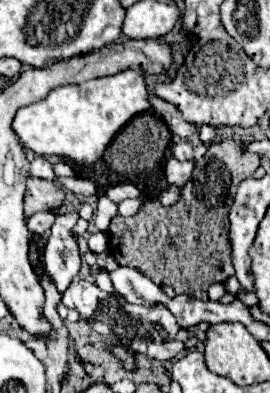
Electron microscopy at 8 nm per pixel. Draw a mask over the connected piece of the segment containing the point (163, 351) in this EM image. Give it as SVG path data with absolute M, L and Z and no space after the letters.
M171 340L171 342L163 342L163 344L155 344L155 342L147 342L147 358L165 362L165 360L173 360L181 350L183 350L183 342L179 340Z

